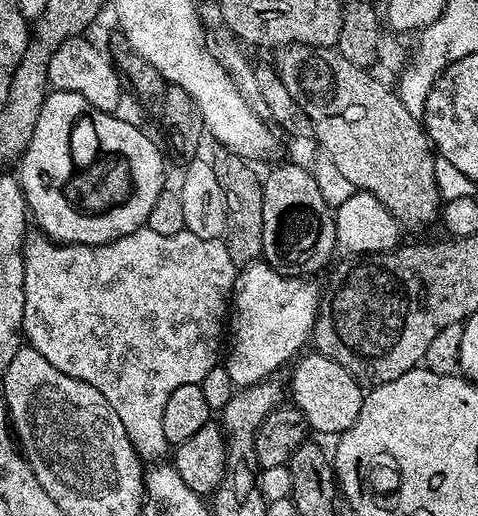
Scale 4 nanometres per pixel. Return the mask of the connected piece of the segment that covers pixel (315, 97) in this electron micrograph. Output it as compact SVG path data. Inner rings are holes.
M285 45L276 53L279 54L276 55L275 61L273 60L273 68L278 71L279 80L286 85L289 92L295 94L295 98L299 101L299 106L303 108L305 115L309 115L314 140L319 140L319 145L323 148L324 155L331 160L332 167L351 184L351 187L375 196L399 220L400 226L427 225L434 217L436 220L441 213L441 198L439 195L439 184L435 182L436 158L433 156L433 146L427 140L426 132L421 126L420 120L409 111L405 111L405 105L401 103L398 92L394 88L377 83L376 79L370 77L368 70L349 63L349 59L345 59L345 55L341 55L338 48L318 49L312 45Z

